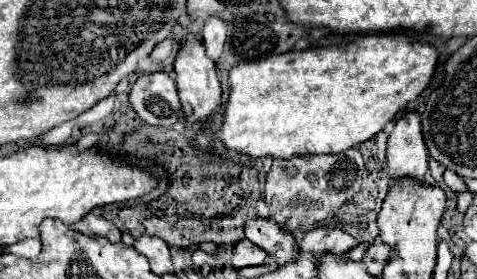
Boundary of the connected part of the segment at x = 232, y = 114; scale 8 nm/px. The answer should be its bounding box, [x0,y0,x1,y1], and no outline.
[218,33,438,159]

